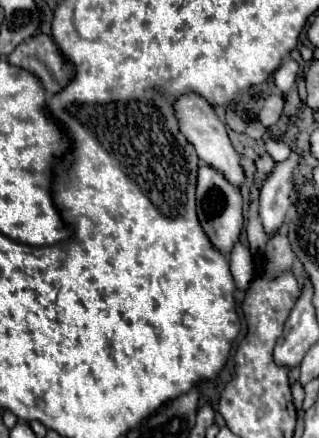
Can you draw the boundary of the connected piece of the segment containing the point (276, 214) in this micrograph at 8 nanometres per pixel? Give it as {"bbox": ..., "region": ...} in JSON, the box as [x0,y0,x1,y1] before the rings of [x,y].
{"bbox":[258,151,300,235],"region":[[[292,151],[290,159],[284,163],[278,163],[270,177],[264,181],[260,187],[260,199],[258,199],[258,211],[260,211],[260,221],[264,227],[266,235],[274,235],[280,231],[286,211],[290,209],[290,193],[292,193],[292,171],[298,167],[300,155]]]}

